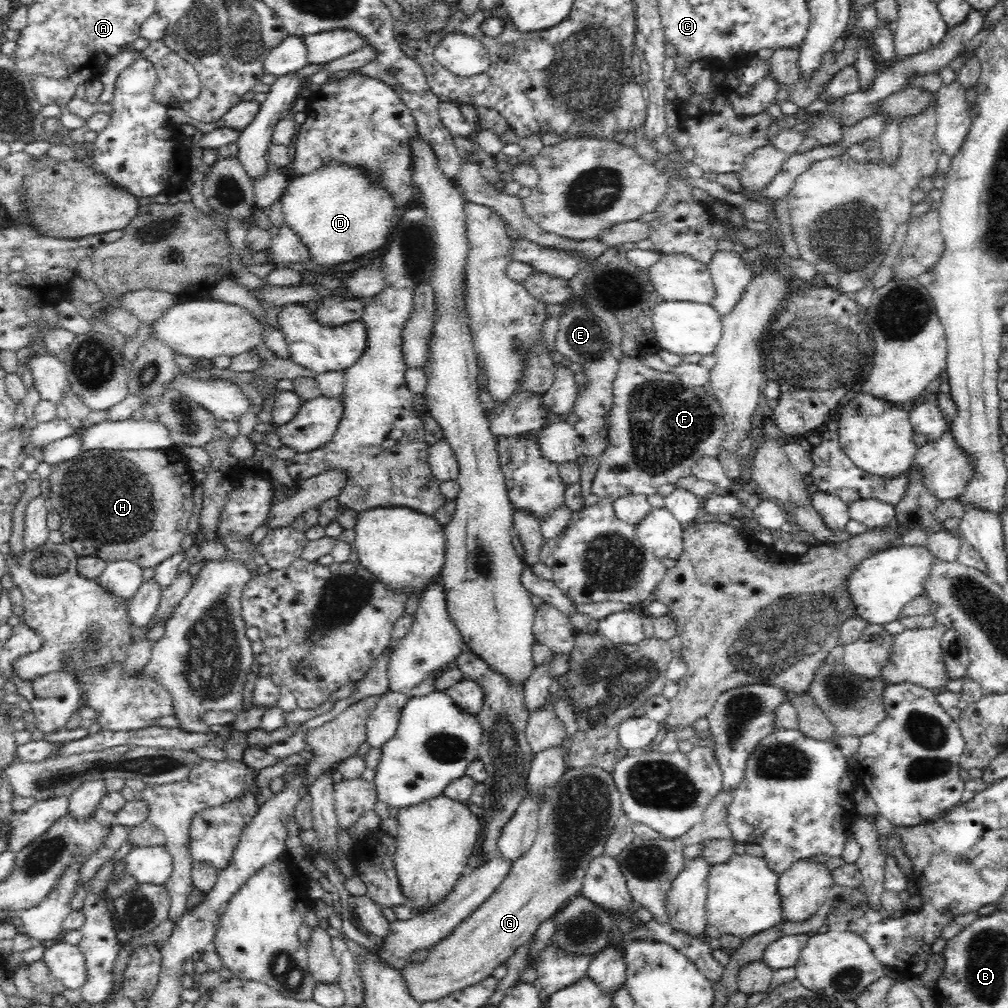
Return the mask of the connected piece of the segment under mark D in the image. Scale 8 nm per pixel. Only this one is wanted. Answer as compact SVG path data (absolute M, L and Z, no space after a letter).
M341 162L326 164L312 174L289 177L281 203L285 224L300 237L309 259L325 270L388 244L392 220L398 212L390 191L376 181L374 174Z

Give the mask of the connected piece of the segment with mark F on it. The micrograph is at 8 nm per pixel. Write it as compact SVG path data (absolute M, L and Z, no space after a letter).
M624 356L620 359L618 372L614 374L612 389L614 389L614 398L612 400L612 406L610 406L610 412L608 412L608 416L606 416L606 423L608 423L608 446L606 446L606 450L598 457L599 467L597 468L596 476L591 487L592 494L596 494L600 499L610 497L614 501L626 495L642 495L648 497L651 494L656 494L658 488L665 484L674 485L680 478L691 476L691 468L696 464L699 458L714 457L717 459L719 446L725 437L725 426L721 406L710 393L707 386L685 387L682 384L682 380L674 375L674 373L651 369L650 366L643 365L638 356Z

